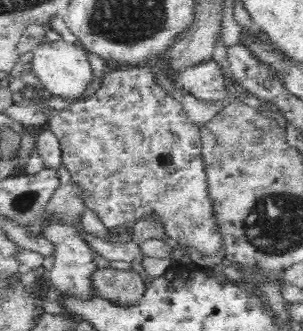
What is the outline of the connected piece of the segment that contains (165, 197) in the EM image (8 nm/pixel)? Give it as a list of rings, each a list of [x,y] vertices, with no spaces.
[[[148,64],[109,72],[100,87],[85,100],[73,102],[63,110],[53,107],[45,125],[61,139],[62,164],[73,182],[83,187],[87,208],[95,212],[107,229],[125,222],[135,224],[143,217],[159,215],[170,240],[187,246],[201,256],[214,256],[221,252],[222,242],[206,192],[208,186],[200,151],[201,126],[193,124],[181,104],[157,84]]]

